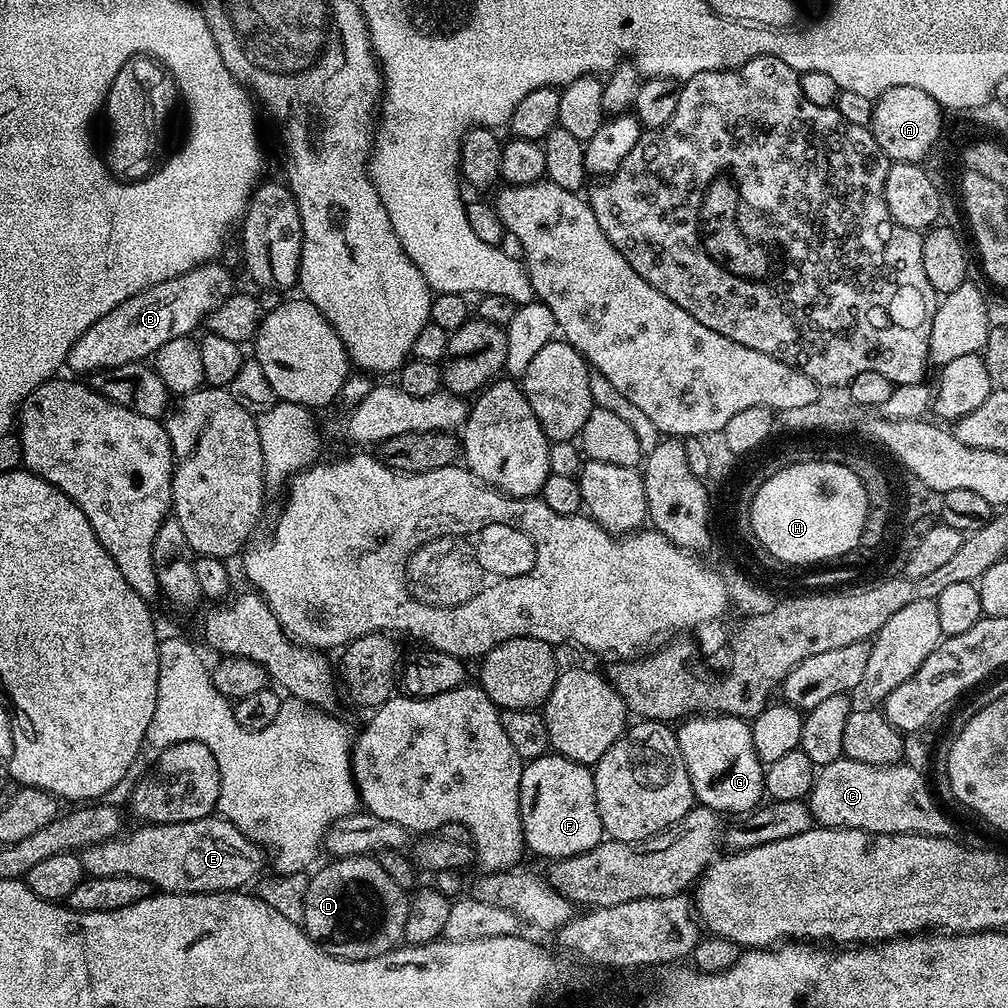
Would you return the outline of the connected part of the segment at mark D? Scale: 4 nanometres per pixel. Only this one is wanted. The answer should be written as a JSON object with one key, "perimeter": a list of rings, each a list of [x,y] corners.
{"perimeter":[[[371,855],[345,856],[328,863],[332,864],[326,865],[325,868],[317,867],[311,873],[304,903],[304,933],[319,948],[340,960],[369,960],[391,952],[404,940],[409,901],[405,889],[400,888],[398,882],[394,882],[394,878],[390,878],[390,874],[382,870],[379,859]]]}

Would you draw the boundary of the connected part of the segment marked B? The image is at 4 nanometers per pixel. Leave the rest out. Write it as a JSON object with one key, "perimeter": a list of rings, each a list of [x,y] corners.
{"perimeter":[[[220,262],[199,264],[191,272],[158,282],[114,306],[110,314],[98,318],[98,322],[74,342],[66,361],[67,367],[91,374],[101,368],[138,364],[155,357],[158,349],[166,346],[170,338],[192,336],[195,328],[207,321],[216,305],[227,300],[234,291],[231,274],[216,263]]]}

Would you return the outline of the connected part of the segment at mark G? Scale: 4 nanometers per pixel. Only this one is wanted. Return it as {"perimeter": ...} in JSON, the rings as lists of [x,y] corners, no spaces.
{"perimeter":[[[697,714],[687,717],[675,729],[675,734],[692,783],[692,793],[703,807],[713,808],[721,814],[748,814],[765,799],[765,765],[754,750],[749,721],[738,716]]]}

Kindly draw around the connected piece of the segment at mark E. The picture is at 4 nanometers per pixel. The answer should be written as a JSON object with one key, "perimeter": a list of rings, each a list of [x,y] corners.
{"perimeter":[[[219,814],[198,818],[194,822],[145,823],[136,827],[140,828],[134,829],[133,832],[125,831],[106,842],[91,844],[89,848],[83,849],[79,857],[85,873],[102,878],[142,878],[162,892],[235,892],[248,886],[264,868],[265,853],[261,845],[254,843],[246,834],[242,834],[242,830],[238,830],[238,826],[234,826]]]}

